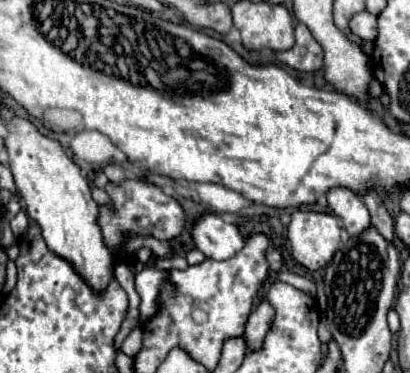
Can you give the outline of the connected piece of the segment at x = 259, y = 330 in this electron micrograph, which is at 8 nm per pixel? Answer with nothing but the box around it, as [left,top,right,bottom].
[244,300,274,350]

